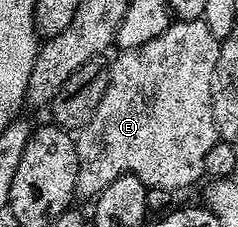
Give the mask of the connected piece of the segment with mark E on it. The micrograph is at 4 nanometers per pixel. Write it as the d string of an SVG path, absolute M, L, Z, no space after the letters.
M201 19L197 21L175 20L163 33L156 35L156 39L148 39L148 43L144 43L135 49L121 50L117 54L119 57L114 62L112 60L109 62L110 82L108 87L95 105L92 119L88 119L88 123L83 125L76 133L78 147L78 188L76 193L79 198L93 199L97 197L104 191L104 187L108 187L108 183L112 183L112 179L116 179L125 173L136 175L136 179L140 179L148 187L164 187L171 191L186 189L189 185L196 184L198 180L203 180L206 171L204 159L208 155L208 151L212 151L212 147L220 139L216 131L216 123L212 119L212 103L210 102L219 44L219 38L212 35L212 31L206 26L205 21Z

